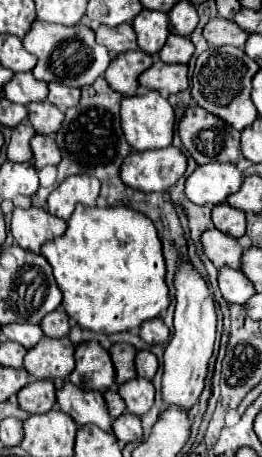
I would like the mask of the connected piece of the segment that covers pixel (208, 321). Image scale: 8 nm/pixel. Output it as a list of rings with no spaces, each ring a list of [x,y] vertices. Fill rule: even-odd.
[[[182,263],[176,279],[176,313],[174,313],[174,335],[164,351],[164,375],[162,375],[162,399],[166,407],[180,407],[190,411],[204,389],[208,361],[212,357],[216,339],[216,305],[210,297],[206,281],[190,265]]]

